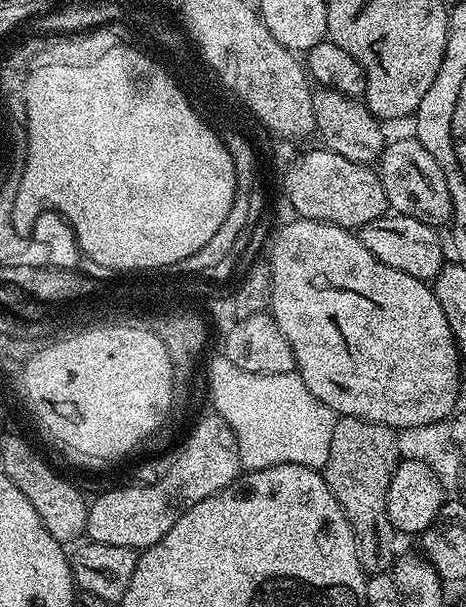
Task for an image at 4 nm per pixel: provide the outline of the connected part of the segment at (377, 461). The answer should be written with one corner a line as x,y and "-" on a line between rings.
338,417
331,432
331,452
323,467
323,477
331,496
343,508
355,536
355,552
365,575
388,574
399,557
399,535
387,516
387,488
398,462
402,461
398,431
362,418

